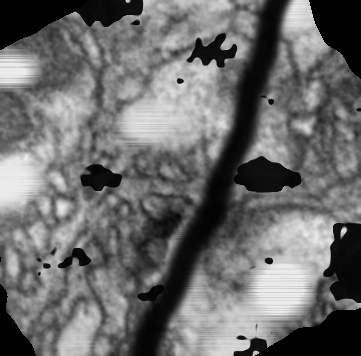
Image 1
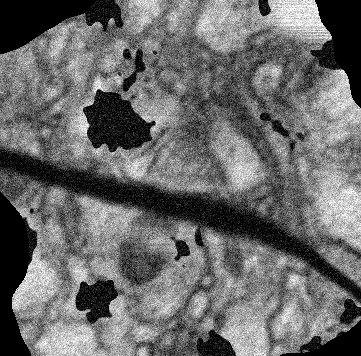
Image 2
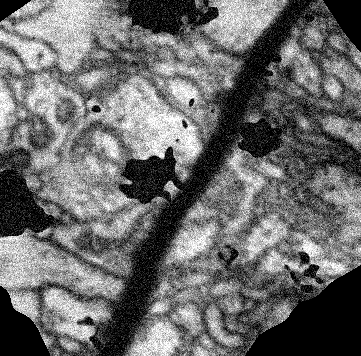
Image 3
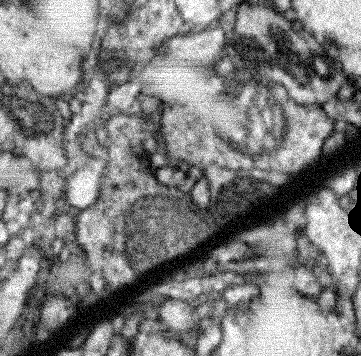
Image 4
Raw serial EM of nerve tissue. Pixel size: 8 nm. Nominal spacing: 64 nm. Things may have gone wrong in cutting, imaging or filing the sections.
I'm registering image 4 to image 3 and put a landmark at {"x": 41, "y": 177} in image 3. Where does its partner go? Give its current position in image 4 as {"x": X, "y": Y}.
{"x": 319, "y": 104}

